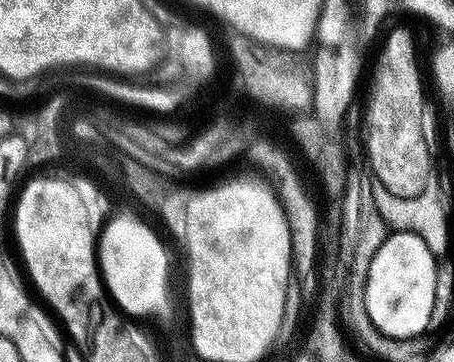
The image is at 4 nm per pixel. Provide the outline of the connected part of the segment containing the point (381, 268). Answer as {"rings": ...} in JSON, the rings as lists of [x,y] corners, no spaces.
{"rings":[[[409,231],[388,233],[369,266],[364,288],[365,308],[373,324],[385,337],[402,339],[426,335],[434,306],[437,257],[419,235]]]}

